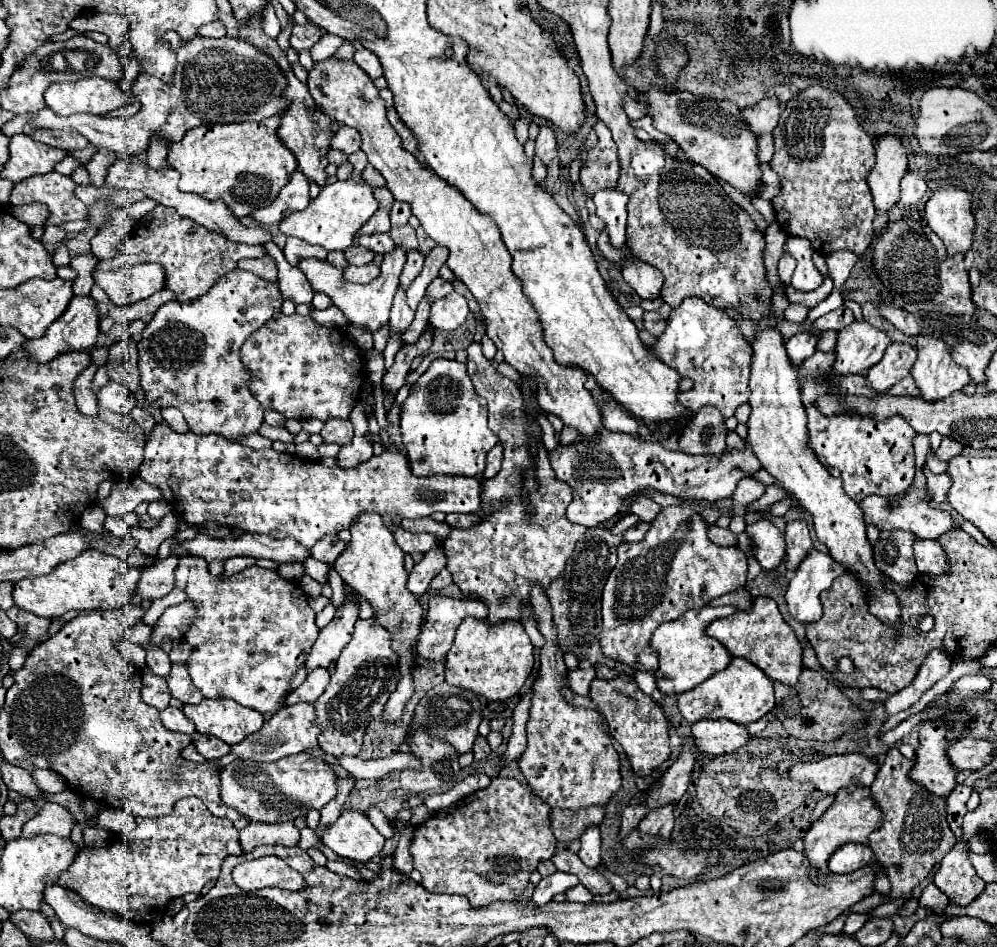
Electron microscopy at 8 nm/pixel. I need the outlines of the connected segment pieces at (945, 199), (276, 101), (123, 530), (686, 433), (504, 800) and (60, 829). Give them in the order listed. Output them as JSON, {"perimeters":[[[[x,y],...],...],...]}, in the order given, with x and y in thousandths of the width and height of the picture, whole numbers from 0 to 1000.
{"perimeters":[[[[958,196],[942,199],[928,218],[928,232],[946,253],[950,268],[968,268],[974,260],[978,230],[974,226],[974,207]]],[[[168,34],[163,38],[174,53],[178,55],[178,72],[174,80],[174,89],[163,89],[159,82],[153,80],[137,80],[137,84],[131,89],[133,99],[141,106],[141,116],[131,125],[111,125],[111,122],[91,122],[91,120],[71,120],[71,122],[57,122],[49,114],[37,116],[31,120],[31,127],[27,129],[29,137],[71,137],[77,141],[83,141],[97,158],[109,158],[115,163],[141,163],[149,156],[149,146],[153,139],[159,139],[168,150],[178,150],[184,146],[184,141],[196,133],[202,131],[230,131],[230,129],[250,129],[250,127],[264,127],[274,120],[284,120],[288,114],[288,106],[282,103],[282,95],[286,93],[286,82],[280,74],[280,70],[268,61],[264,55],[260,55],[256,49],[244,44],[242,40],[200,40],[196,38],[190,46],[182,49],[180,38],[176,34]]],[[[107,545],[107,549],[105,549],[105,562],[109,564],[109,566],[117,566],[117,568],[123,568],[127,562],[129,562],[129,558],[127,558],[127,553],[121,549],[121,547],[113,547],[113,545]]],[[[705,429],[685,452],[681,460],[681,475],[685,479],[725,479],[727,475],[727,448],[721,433]]],[[[494,822],[490,832],[480,834],[458,849],[440,855],[416,874],[412,904],[416,917],[422,921],[422,936],[428,942],[440,944],[460,944],[466,946],[472,957],[490,957],[496,950],[517,952],[525,944],[533,921],[539,917],[543,908],[555,904],[559,891],[555,879],[551,874],[551,851],[533,838],[533,832],[515,822]]],[[[49,847],[35,864],[23,873],[21,884],[27,885],[38,881],[54,881],[67,885],[71,881],[75,864],[61,851]]]]}

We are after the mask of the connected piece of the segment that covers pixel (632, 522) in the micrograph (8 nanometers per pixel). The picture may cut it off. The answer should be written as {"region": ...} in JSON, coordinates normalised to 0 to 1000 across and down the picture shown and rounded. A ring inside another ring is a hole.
{"region":[[[629,543],[629,545],[625,545],[625,547],[621,549],[621,553],[619,553],[617,558],[613,558],[613,562],[615,562],[615,564],[625,564],[627,560],[639,555],[641,551],[643,551],[643,549],[641,549],[637,543]]]}

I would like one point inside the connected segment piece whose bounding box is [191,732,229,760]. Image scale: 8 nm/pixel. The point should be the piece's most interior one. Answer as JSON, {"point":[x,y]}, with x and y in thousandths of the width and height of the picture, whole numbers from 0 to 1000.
{"point":[212,790]}

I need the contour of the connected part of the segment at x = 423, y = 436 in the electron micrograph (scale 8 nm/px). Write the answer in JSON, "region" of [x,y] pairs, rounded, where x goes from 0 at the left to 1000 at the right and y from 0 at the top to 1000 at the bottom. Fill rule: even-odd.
{"region":[[[438,378],[412,408],[402,435],[402,460],[416,503],[462,501],[480,505],[488,477],[501,467],[488,450],[488,427],[478,418],[466,384]]]}

